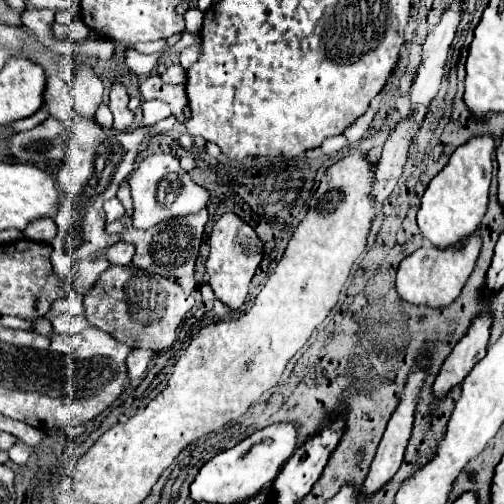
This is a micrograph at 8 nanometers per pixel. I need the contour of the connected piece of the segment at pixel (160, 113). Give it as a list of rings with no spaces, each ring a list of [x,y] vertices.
[[[147,100],[147,102],[143,102],[141,108],[143,108],[141,126],[153,126],[159,120],[165,120],[171,114],[169,104],[163,102],[163,100]]]

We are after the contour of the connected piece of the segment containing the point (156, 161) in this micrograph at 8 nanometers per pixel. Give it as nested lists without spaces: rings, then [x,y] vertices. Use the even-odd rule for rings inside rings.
[[[149,154],[129,176],[131,194],[133,194],[133,226],[147,230],[159,222],[169,220],[171,216],[195,214],[209,202],[209,192],[195,184],[189,174],[179,166],[179,160],[171,154]]]

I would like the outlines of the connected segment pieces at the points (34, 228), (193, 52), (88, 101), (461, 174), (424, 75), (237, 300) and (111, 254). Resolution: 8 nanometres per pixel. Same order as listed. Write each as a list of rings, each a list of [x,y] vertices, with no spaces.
[[[43,218],[43,220],[33,220],[31,224],[27,224],[27,228],[23,230],[27,238],[35,240],[35,242],[51,242],[55,238],[55,222],[53,218]]]
[[[197,34],[197,42],[195,42],[193,46],[189,46],[189,48],[185,48],[185,50],[179,54],[179,62],[181,62],[183,68],[189,68],[193,62],[199,60],[199,56],[201,56],[201,38],[199,38],[199,34]]]
[[[77,64],[75,80],[71,86],[71,96],[75,100],[75,110],[83,118],[95,118],[99,104],[103,102],[103,84],[99,76],[83,64]]]
[[[485,134],[485,136],[475,136],[467,144],[459,146],[447,166],[429,182],[423,198],[421,198],[421,208],[417,214],[419,228],[423,236],[439,248],[447,248],[471,234],[477,232],[481,226],[481,218],[487,210],[487,196],[489,196],[489,184],[491,184],[491,156],[495,150],[495,138]]]
[[[461,2],[451,4],[451,8],[443,14],[441,22],[435,26],[435,30],[427,36],[421,52],[421,64],[417,68],[413,86],[411,86],[411,104],[409,112],[413,114],[427,114],[433,98],[437,96],[441,88],[443,68],[447,62],[447,54],[451,48],[451,42],[457,34],[459,22],[461,22]]]
[[[231,212],[221,216],[215,222],[209,244],[211,244],[211,252],[207,258],[209,286],[213,288],[217,300],[227,304],[231,310],[237,310],[243,306],[247,290],[249,290],[249,282],[251,282],[251,278],[253,278],[261,258],[263,258],[263,244],[257,238],[255,230]]]
[[[121,240],[115,246],[107,248],[107,252],[103,252],[103,254],[107,256],[107,260],[111,264],[123,264],[123,266],[127,266],[127,264],[131,264],[131,258],[135,254],[135,246],[131,242],[123,242]]]

